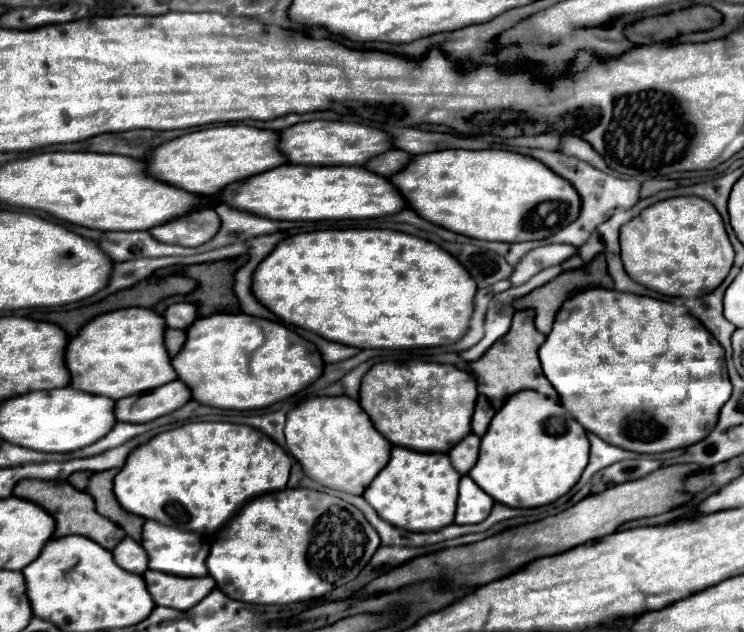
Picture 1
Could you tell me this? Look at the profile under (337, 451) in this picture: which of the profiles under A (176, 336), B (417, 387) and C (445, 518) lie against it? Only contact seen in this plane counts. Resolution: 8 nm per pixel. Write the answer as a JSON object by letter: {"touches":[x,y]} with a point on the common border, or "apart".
{"A":"apart","B":{"touches":[373,423]},"C":{"touches":[379,471]}}

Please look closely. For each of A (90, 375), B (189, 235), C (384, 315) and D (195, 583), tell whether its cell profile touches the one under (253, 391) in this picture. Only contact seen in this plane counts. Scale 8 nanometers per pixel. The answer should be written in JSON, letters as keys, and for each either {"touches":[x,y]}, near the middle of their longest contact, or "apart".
{"A":{"touches":[173,367]},"B":"apart","C":{"touches":[288,326]},"D":"apart"}

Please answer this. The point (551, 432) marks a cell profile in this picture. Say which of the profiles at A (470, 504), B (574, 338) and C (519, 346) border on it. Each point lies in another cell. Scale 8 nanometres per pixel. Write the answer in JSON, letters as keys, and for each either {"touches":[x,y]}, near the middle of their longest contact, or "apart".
{"A":{"touches":[481,487]},"B":{"touches":[572,416]},"C":{"touches":[529,389]}}

